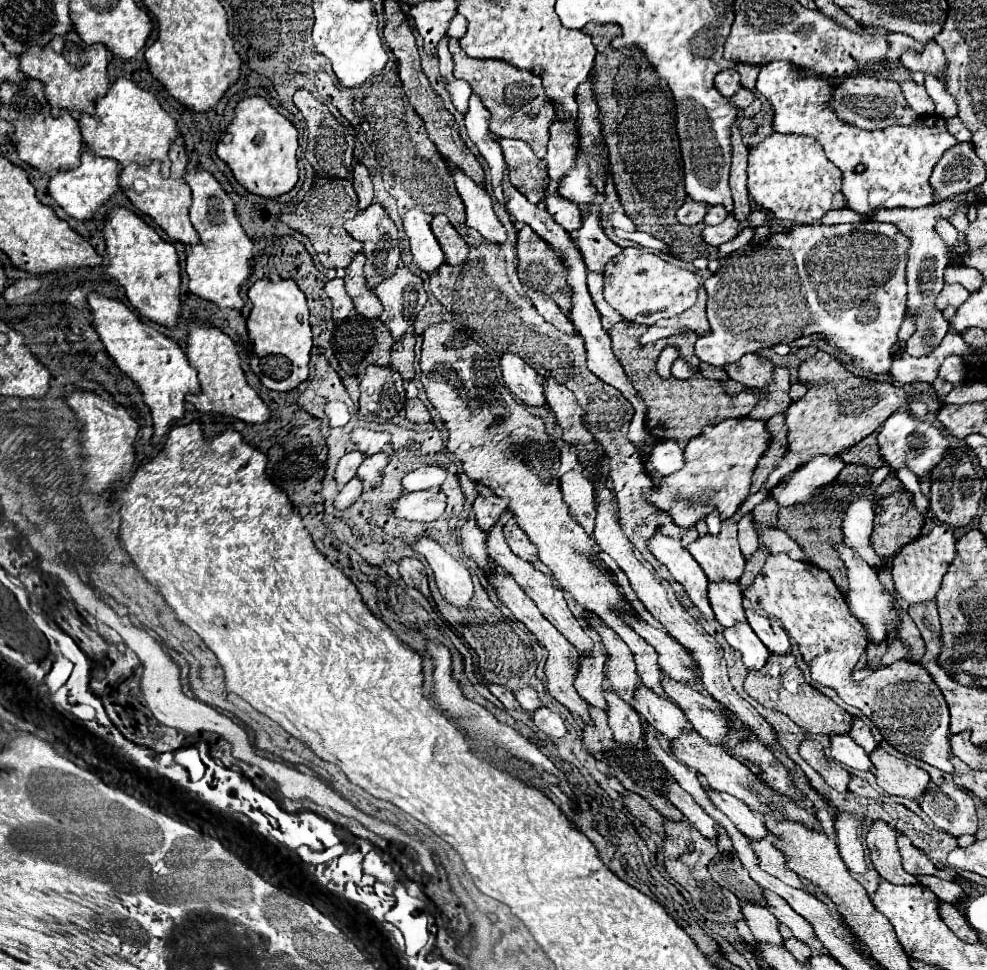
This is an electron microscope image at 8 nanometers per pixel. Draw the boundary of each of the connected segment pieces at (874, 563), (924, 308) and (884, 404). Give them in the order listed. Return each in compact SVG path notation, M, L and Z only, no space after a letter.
M862 496L860 500L856 500L848 506L844 520L842 520L844 538L856 550L856 554L860 554L860 558L878 572L880 578L886 578L890 568L884 562L884 558L876 554L876 550L872 548L872 542L870 542L870 534L872 534L872 526L874 526L874 522L872 522L874 510L872 510L870 500L872 500L872 496Z
M964 194L948 200L948 202L942 202L942 204L930 204L930 206L924 206L924 208L916 208L916 210L910 210L910 208L896 208L896 210L876 210L876 216L870 216L874 218L876 222L892 222L896 224L910 240L912 240L912 246L910 246L910 252L908 252L908 312L914 316L914 326L916 326L916 332L908 338L908 346L906 346L906 352L910 356L926 356L928 352L932 352L940 342L942 338L946 336L948 332L948 322L946 318L942 316L942 312L936 308L936 298L944 286L944 270L948 266L948 248L944 246L942 238L934 232L934 224L936 224L936 218L948 218L952 214L954 208L958 206L964 206L966 200L964 200Z
M816 352L812 358L808 358L800 366L798 374L808 392L800 400L792 402L786 412L788 452L764 482L762 488L766 490L778 486L788 472L796 470L816 454L838 456L840 450L846 450L852 444L860 442L864 436L872 434L888 418L888 414L916 400L916 396L912 396L906 388L852 374L850 370L846 370L846 364L842 360L826 352Z

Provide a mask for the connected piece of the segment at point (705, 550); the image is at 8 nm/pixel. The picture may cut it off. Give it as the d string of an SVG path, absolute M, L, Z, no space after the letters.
M758 490L758 492L750 494L750 496L746 498L746 502L736 510L736 514L734 514L732 518L728 518L728 520L722 522L720 534L716 534L716 536L714 536L714 534L706 534L706 536L702 536L702 538L698 538L698 540L694 540L694 542L688 544L688 552L690 552L690 554L694 556L694 560L702 566L704 574L708 576L708 580L714 580L714 582L718 582L718 580L738 582L738 580L740 580L740 576L742 576L742 572L744 572L744 556L742 556L740 548L738 548L736 526L738 526L738 520L740 520L744 514L752 512L754 506L758 506L758 504L760 504L762 500L766 500L766 498L768 498L768 494L764 494L764 490Z

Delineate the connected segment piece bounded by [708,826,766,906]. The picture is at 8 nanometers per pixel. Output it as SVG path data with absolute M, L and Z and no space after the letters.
M716 826L716 830L718 830L718 856L708 866L712 878L722 888L728 888L730 892L734 892L742 902L766 906L762 888L756 882L752 882L750 874L742 868L740 858L736 858L736 852L732 848L732 840L724 832L724 828Z

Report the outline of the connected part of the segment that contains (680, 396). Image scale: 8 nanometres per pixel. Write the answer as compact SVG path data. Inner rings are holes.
M618 322L608 332L612 338L612 350L614 350L616 358L620 360L626 376L632 380L632 386L640 392L642 400L648 406L646 430L660 442L674 440L674 442L678 442L680 448L684 448L696 434L700 434L700 430L704 430L704 426L712 426L712 424L728 420L728 418L748 416L748 412L754 408L754 404L760 398L756 394L756 390L754 390L754 394L740 392L738 396L728 396L720 388L718 380L704 378L700 374L700 370L696 374L692 374L692 378L686 378L686 380L678 380L672 376L668 380L660 378L656 372L656 360L664 346L676 346L680 352L680 358L684 358L686 362L692 362L692 366L696 366L696 368L700 366L700 360L694 356L694 342L698 336L690 328L684 328L682 334L662 338L654 344L640 344L640 336L646 332L646 326L640 326L640 324Z

